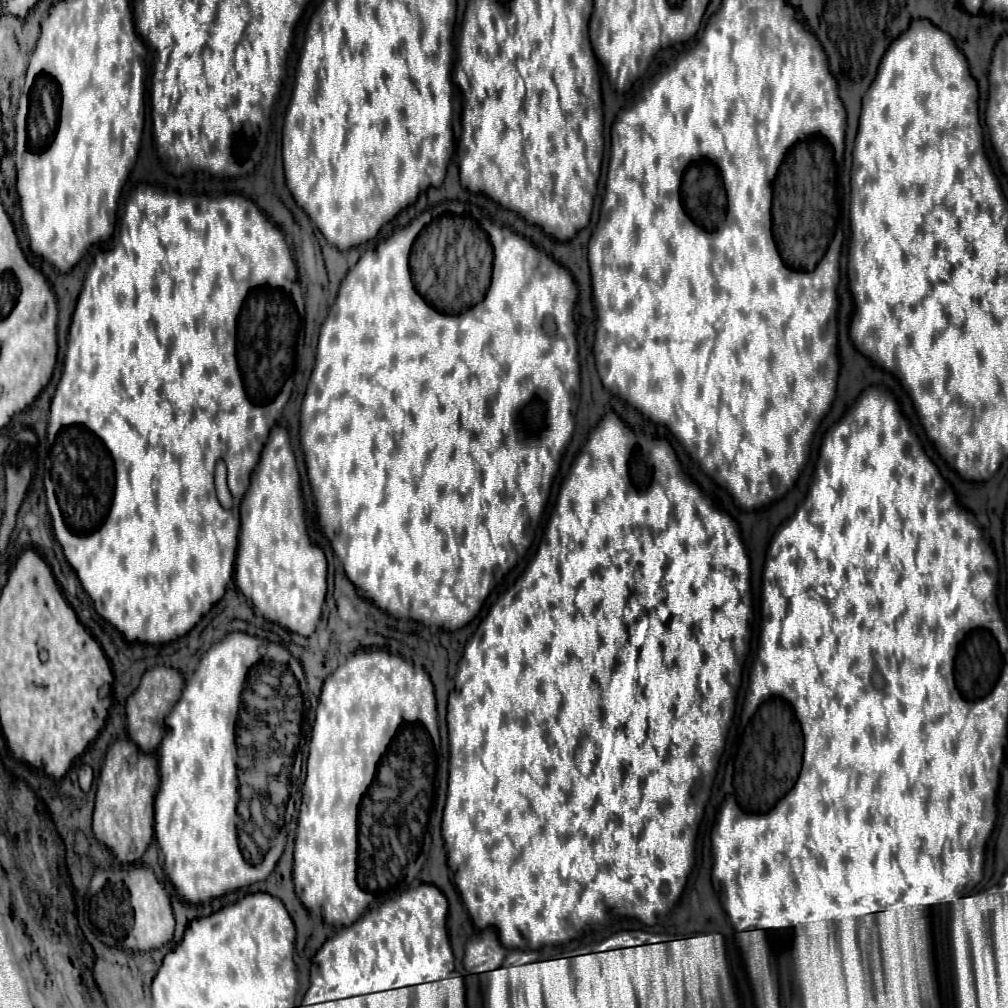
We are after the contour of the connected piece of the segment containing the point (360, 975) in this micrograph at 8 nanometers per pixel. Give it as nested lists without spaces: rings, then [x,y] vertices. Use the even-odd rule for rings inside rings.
[[[420,884],[378,904],[350,928],[340,928],[316,952],[304,1004],[450,978],[456,968],[446,918],[448,900],[434,884]]]

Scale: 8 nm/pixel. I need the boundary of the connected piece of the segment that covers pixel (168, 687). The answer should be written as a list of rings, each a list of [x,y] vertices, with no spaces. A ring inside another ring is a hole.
[[[156,666],[142,676],[140,686],[128,698],[128,702],[126,702],[128,734],[142,752],[154,752],[160,746],[160,740],[164,734],[164,718],[172,710],[172,706],[178,702],[182,686],[184,686],[184,680],[178,674],[178,670],[166,668],[166,666]]]

